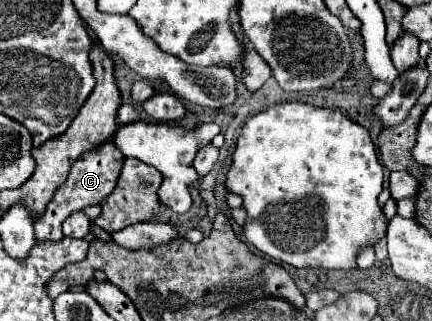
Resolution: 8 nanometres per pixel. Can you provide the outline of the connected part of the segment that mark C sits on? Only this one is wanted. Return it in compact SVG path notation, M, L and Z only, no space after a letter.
M104 142L104 144L96 146L94 150L82 154L76 160L76 164L72 166L72 170L68 174L68 180L56 190L56 194L50 200L50 204L46 206L44 214L34 220L36 240L58 240L58 238L64 238L62 222L72 212L78 212L78 210L82 210L86 206L92 206L92 204L100 204L116 188L116 182L118 182L120 172L122 172L122 164L124 164L124 156L112 142Z

